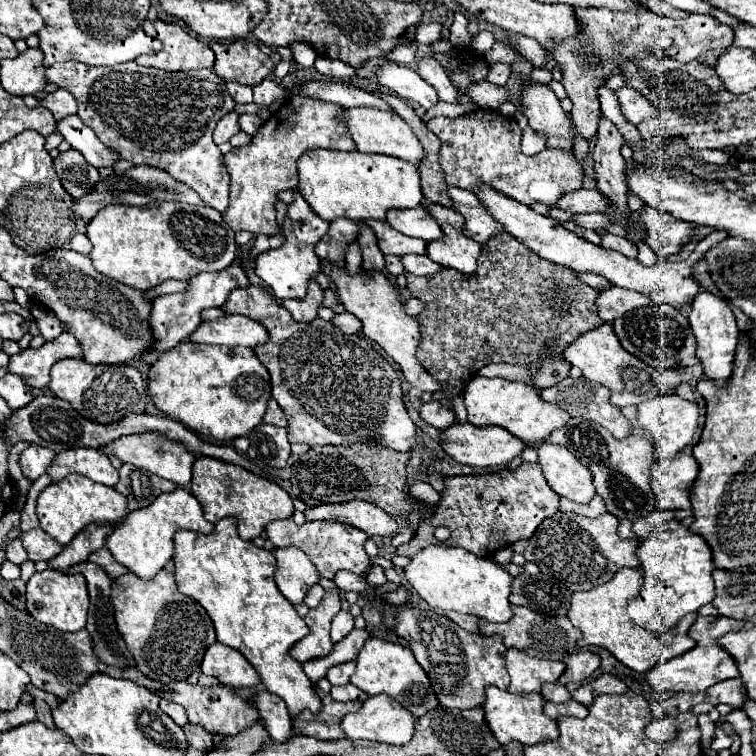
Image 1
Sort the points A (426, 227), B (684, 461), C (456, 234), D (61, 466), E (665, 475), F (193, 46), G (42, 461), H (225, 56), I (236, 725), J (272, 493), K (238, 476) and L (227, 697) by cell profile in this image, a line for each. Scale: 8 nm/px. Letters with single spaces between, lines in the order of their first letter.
A
B E
C
D
F
G
H
I L
J K

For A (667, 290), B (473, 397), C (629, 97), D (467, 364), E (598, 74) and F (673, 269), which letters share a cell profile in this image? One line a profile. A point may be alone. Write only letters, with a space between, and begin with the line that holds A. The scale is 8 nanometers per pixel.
A F
B
C
D
E

